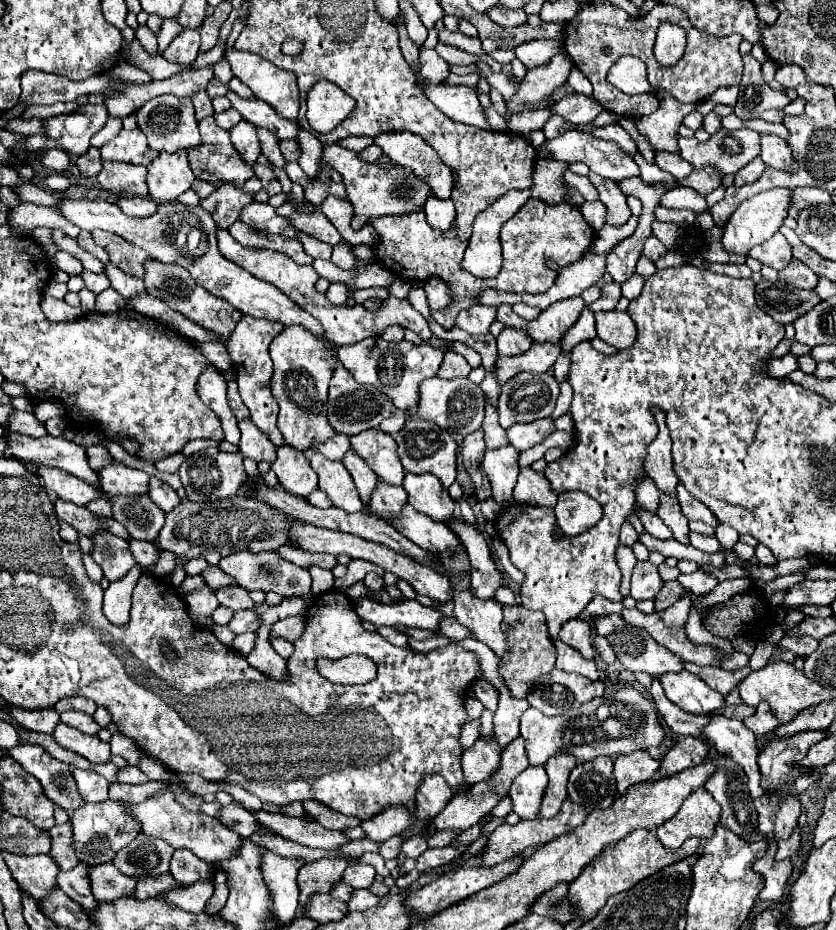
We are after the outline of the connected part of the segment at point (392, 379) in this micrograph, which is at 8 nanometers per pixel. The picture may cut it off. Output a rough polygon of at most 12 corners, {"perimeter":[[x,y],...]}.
{"perimeter":[[366,338],[338,358],[396,408],[420,400],[444,350]]}

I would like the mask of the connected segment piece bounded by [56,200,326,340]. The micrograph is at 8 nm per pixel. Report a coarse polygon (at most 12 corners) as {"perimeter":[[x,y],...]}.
{"perimeter":[[64,200],[72,224],[114,232],[248,316],[324,328],[272,284],[226,260],[200,206],[148,218],[106,200]]}

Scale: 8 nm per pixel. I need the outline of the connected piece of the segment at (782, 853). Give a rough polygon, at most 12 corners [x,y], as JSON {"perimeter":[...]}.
{"perimeter":[[800,830],[778,842],[776,860],[790,858],[800,846]]}

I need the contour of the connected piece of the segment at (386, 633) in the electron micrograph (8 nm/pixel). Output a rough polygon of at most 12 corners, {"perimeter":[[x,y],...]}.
{"perimeter":[[376,628],[382,638],[394,646],[406,648],[410,638],[404,632],[390,628]]}

